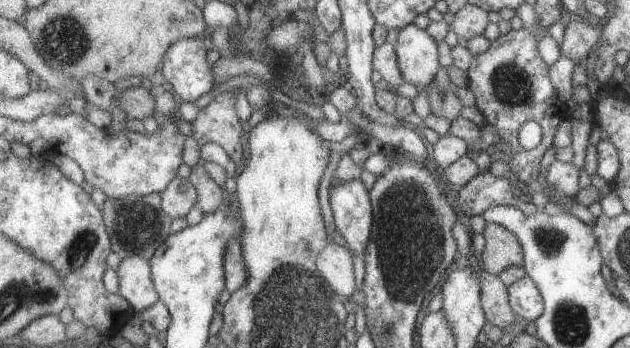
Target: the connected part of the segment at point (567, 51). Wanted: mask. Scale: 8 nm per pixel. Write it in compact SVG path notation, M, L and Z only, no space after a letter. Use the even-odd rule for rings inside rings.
M572 21L564 27L560 55L569 58L574 65L587 59L587 53L593 48L600 36L602 22L597 26L588 25L587 21Z

